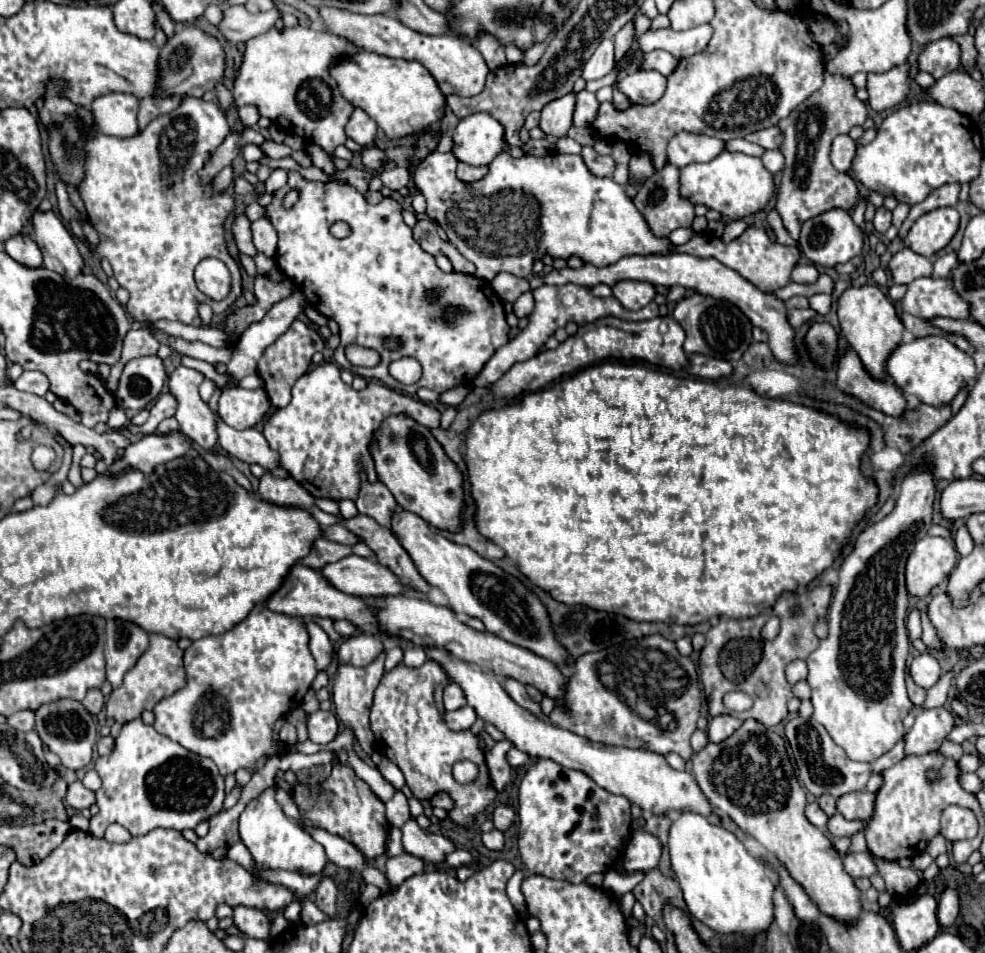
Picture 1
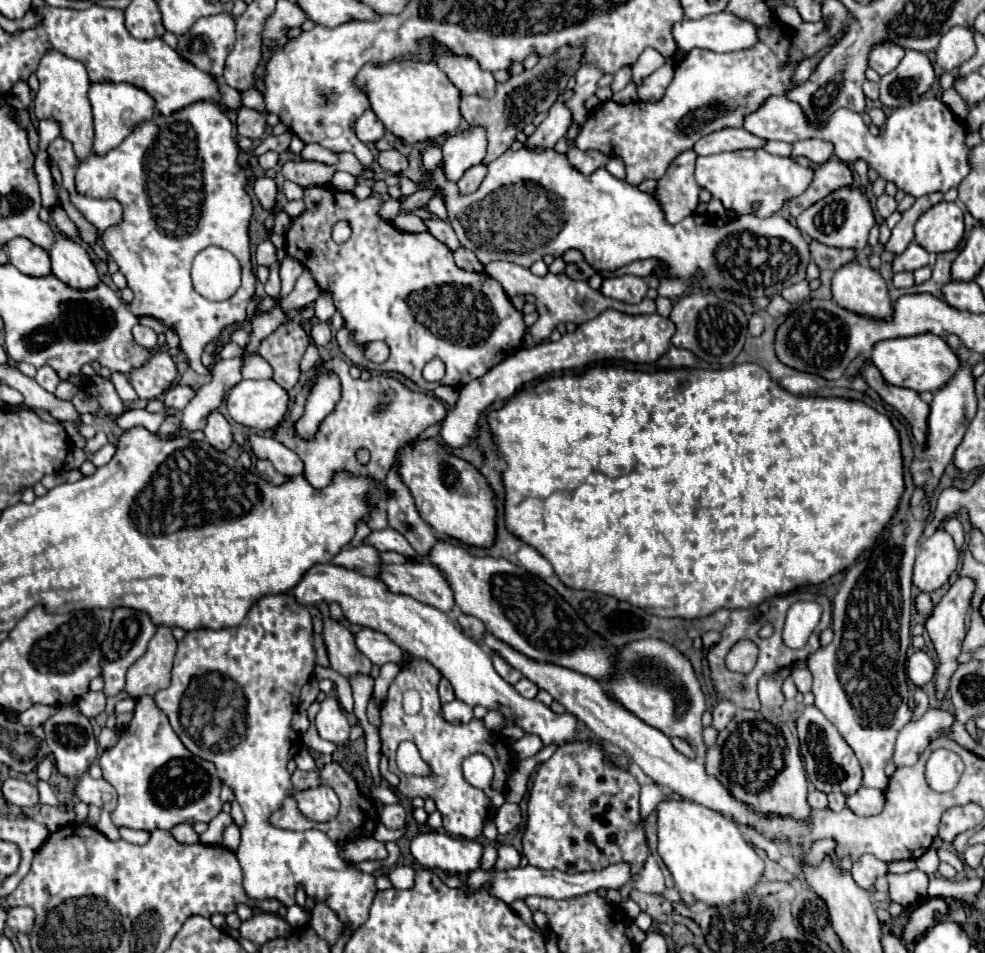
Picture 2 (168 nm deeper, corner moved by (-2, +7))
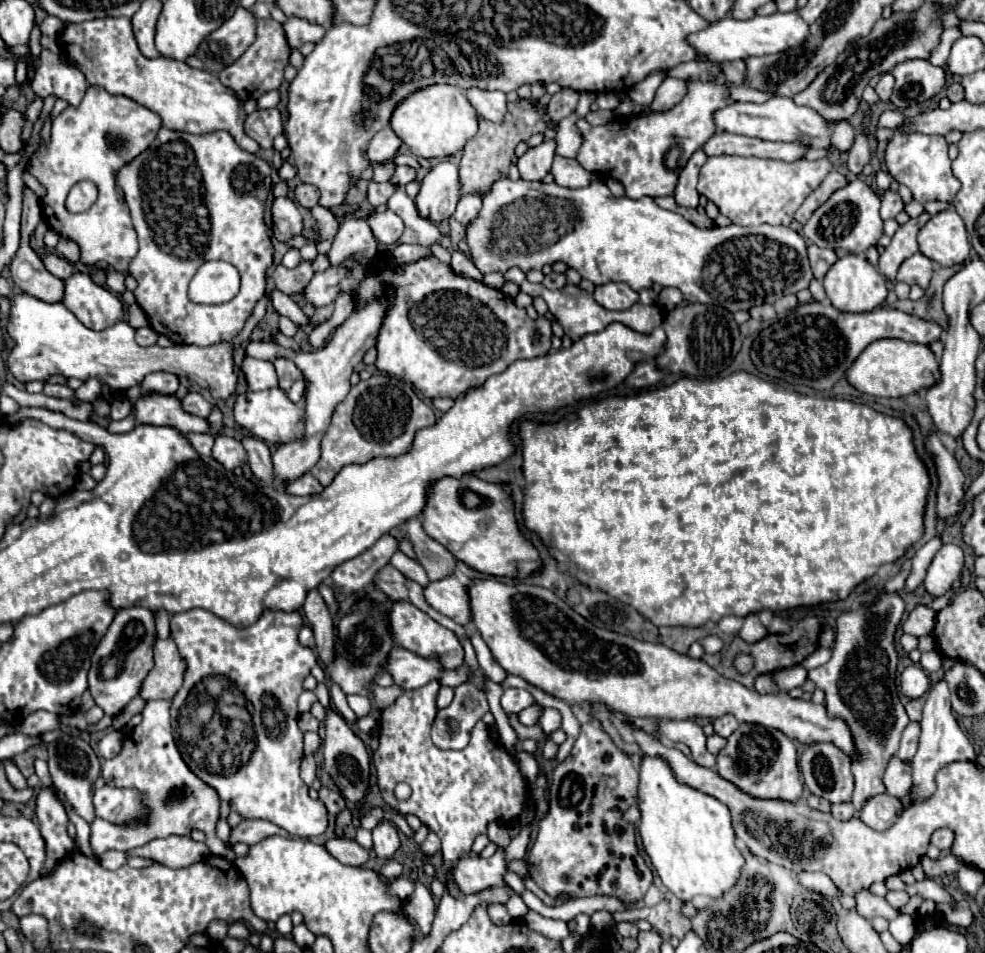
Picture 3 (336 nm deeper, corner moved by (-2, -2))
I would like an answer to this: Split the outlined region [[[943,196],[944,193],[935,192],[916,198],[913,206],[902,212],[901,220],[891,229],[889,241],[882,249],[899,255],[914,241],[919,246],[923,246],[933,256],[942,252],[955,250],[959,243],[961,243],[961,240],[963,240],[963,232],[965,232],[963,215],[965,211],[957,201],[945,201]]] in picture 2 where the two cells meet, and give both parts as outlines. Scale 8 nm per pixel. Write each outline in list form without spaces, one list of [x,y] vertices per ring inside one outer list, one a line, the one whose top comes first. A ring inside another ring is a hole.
[[[935,192],[916,198],[913,206],[902,212],[901,220],[891,229],[889,241],[882,249],[895,255],[902,254],[909,247],[909,244],[914,241],[914,227],[918,218],[927,212],[929,208],[943,201],[943,196],[944,193]]]
[[[957,201],[935,204],[915,223],[914,242],[933,256],[955,250],[965,232],[964,213]]]

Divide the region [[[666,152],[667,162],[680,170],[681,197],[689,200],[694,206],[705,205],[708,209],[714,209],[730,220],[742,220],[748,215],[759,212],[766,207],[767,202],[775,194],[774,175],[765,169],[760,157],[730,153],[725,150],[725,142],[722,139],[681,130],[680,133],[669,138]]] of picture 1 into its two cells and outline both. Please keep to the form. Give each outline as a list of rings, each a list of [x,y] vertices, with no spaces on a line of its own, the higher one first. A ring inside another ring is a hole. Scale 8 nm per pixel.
[[[680,131],[672,135],[667,143],[667,162],[679,170],[689,163],[709,162],[725,150],[722,139],[708,135]]]
[[[723,150],[709,162],[689,163],[686,167],[681,168],[680,195],[683,199],[693,203],[694,206],[705,205],[708,209],[714,209],[721,216],[728,217],[730,220],[742,220],[744,217],[755,214],[766,207],[767,202],[775,194],[773,176],[765,169],[760,157]]]

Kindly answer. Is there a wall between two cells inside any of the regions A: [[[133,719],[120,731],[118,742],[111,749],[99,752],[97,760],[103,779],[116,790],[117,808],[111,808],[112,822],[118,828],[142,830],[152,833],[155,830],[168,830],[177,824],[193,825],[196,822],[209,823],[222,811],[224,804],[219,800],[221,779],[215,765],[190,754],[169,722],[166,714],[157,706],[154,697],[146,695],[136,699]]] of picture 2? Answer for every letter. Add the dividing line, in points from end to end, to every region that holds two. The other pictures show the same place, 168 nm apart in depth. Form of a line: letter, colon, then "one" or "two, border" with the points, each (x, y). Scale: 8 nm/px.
A: one

